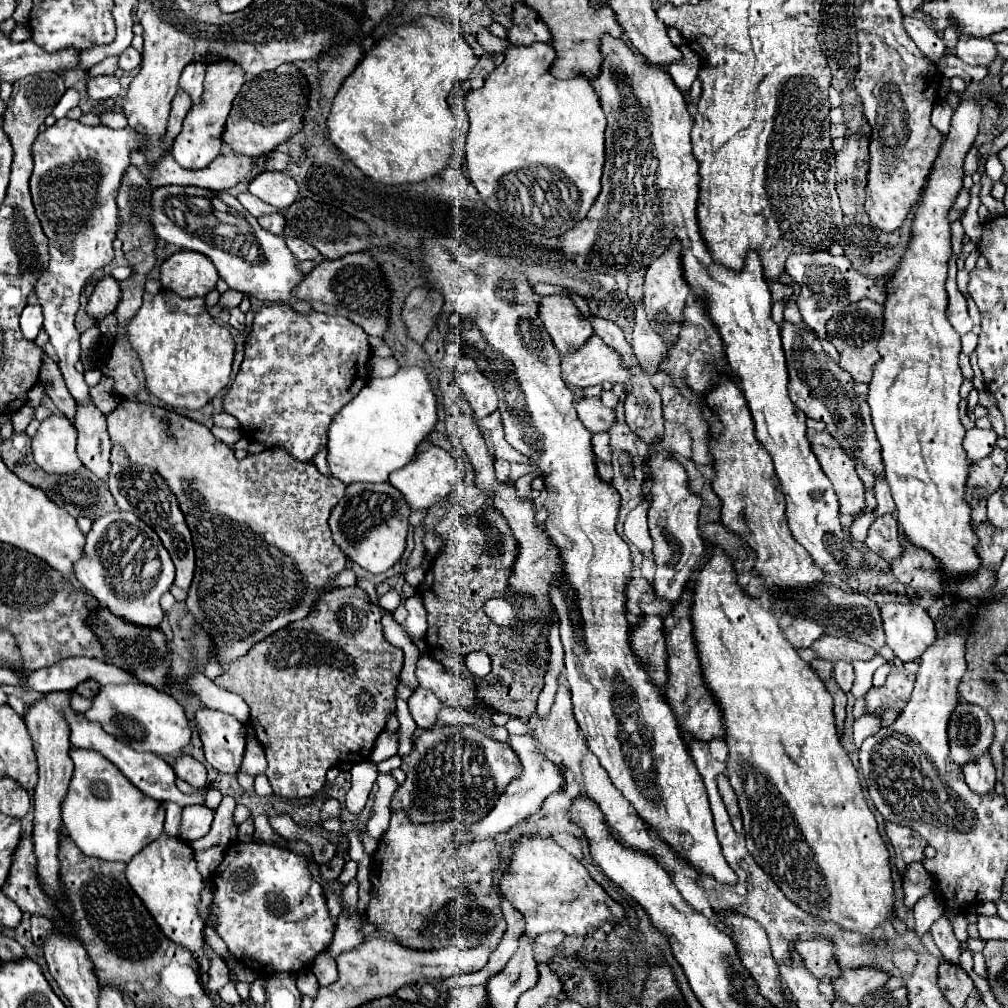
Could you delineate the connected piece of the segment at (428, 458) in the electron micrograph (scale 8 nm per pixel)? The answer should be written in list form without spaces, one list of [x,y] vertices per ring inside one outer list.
[[[425,439],[425,441],[419,445],[419,451],[417,451],[417,455],[413,457],[413,461],[407,463],[403,469],[395,471],[395,473],[389,477],[389,483],[391,483],[393,487],[397,487],[397,489],[405,495],[407,503],[411,505],[411,509],[429,509],[429,507],[433,507],[437,501],[445,499],[445,497],[451,493],[451,489],[461,481],[461,477],[463,477],[463,473],[457,471],[455,459],[453,459],[445,449],[435,447],[435,445],[431,445],[431,443]]]

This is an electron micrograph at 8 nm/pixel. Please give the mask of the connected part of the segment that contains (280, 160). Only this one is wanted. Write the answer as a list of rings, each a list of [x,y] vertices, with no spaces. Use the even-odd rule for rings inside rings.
[[[271,151],[265,161],[265,171],[283,171],[289,165],[289,157],[283,151]]]

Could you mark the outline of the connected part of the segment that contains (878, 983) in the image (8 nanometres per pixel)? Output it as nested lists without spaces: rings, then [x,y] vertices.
[[[857,967],[857,969],[843,969],[841,975],[833,981],[835,997],[847,1003],[859,1003],[863,995],[883,987],[889,981],[889,973],[875,969],[875,967]]]

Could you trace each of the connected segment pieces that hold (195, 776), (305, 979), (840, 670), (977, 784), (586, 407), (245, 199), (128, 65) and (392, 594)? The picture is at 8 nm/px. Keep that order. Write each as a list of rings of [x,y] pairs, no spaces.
[[[191,755],[177,757],[173,769],[181,779],[185,779],[193,787],[205,787],[207,785],[207,771],[205,771],[203,763],[193,759]]]
[[[303,969],[297,973],[297,989],[303,993],[303,995],[309,995],[309,997],[315,997],[317,989],[319,989],[319,983],[315,979],[315,975],[309,971],[309,969]]]
[[[837,661],[833,663],[833,675],[835,675],[835,681],[837,685],[849,693],[851,691],[851,685],[853,685],[853,669],[849,663],[843,663],[843,661]]]
[[[989,755],[967,761],[965,765],[961,765],[961,771],[963,771],[965,783],[975,793],[987,793],[995,785],[995,769],[993,769],[993,763],[991,763]]]
[[[583,397],[575,405],[581,423],[591,431],[591,433],[605,433],[609,431],[611,423],[615,423],[613,409],[605,407],[599,397]]]
[[[239,193],[237,199],[241,201],[241,205],[253,215],[253,217],[259,217],[259,215],[265,215],[265,213],[271,213],[271,211],[277,211],[273,207],[267,207],[267,203],[263,203],[261,199],[257,199],[255,195],[251,193]]]
[[[127,47],[121,55],[119,55],[119,69],[123,69],[125,73],[135,71],[141,65],[141,53],[135,51],[133,47]]]
[[[395,589],[389,590],[379,598],[379,605],[389,611],[394,611],[402,603],[402,599]]]

